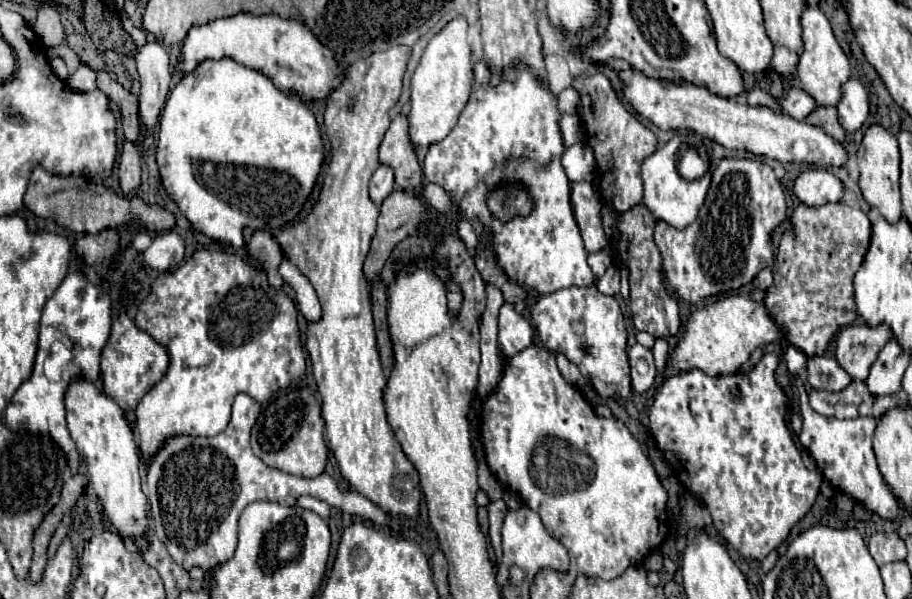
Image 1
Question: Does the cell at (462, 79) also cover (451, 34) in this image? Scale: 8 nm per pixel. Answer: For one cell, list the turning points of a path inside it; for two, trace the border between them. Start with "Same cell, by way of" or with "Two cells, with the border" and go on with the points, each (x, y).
Same cell, by way of (460, 57)

